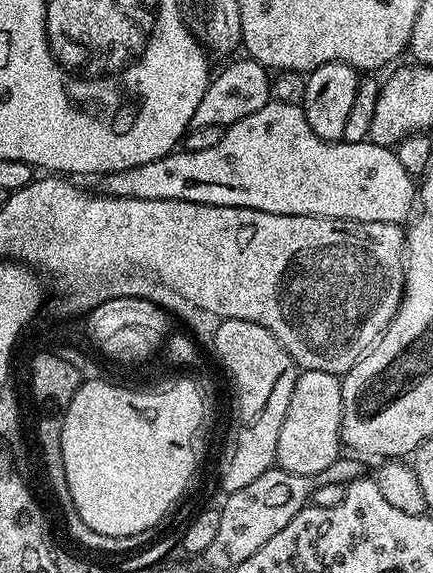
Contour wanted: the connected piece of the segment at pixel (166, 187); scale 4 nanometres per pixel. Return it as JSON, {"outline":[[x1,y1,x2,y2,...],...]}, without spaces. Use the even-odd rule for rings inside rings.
{"outline":[[270,101,255,111,254,115,247,115,246,119,241,119,235,124,228,126,225,130,223,139,215,147,206,147,204,151,174,151,166,157,155,159,151,163,143,163,139,167,131,167,123,171,106,173,100,178,100,192,107,197,130,197,131,199,159,199,160,201,190,201,200,205,211,206,235,206,237,209,253,209,267,211,269,214,279,215,299,215,300,217,323,217,339,218,343,221,355,222,391,222,393,224,404,224,408,217,414,212,417,205,417,185,412,174,403,167,390,147,375,144,371,139,364,141,325,141,319,139,315,131,311,130,311,125,307,123,306,113,302,111,300,104,296,102,287,103,285,101]]}

